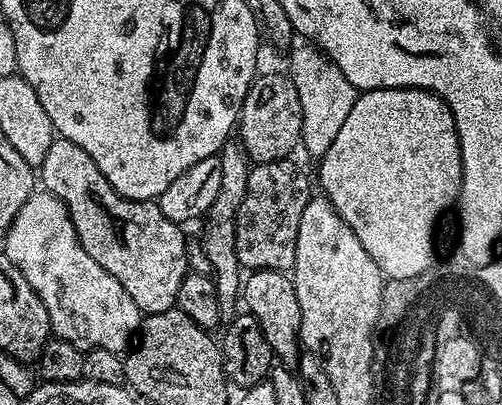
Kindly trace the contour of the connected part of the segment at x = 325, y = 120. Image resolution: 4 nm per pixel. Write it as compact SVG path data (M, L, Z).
M301 44L291 54L287 72L299 96L302 112L301 146L320 158L331 146L336 133L348 119L358 91L324 53L311 44Z

